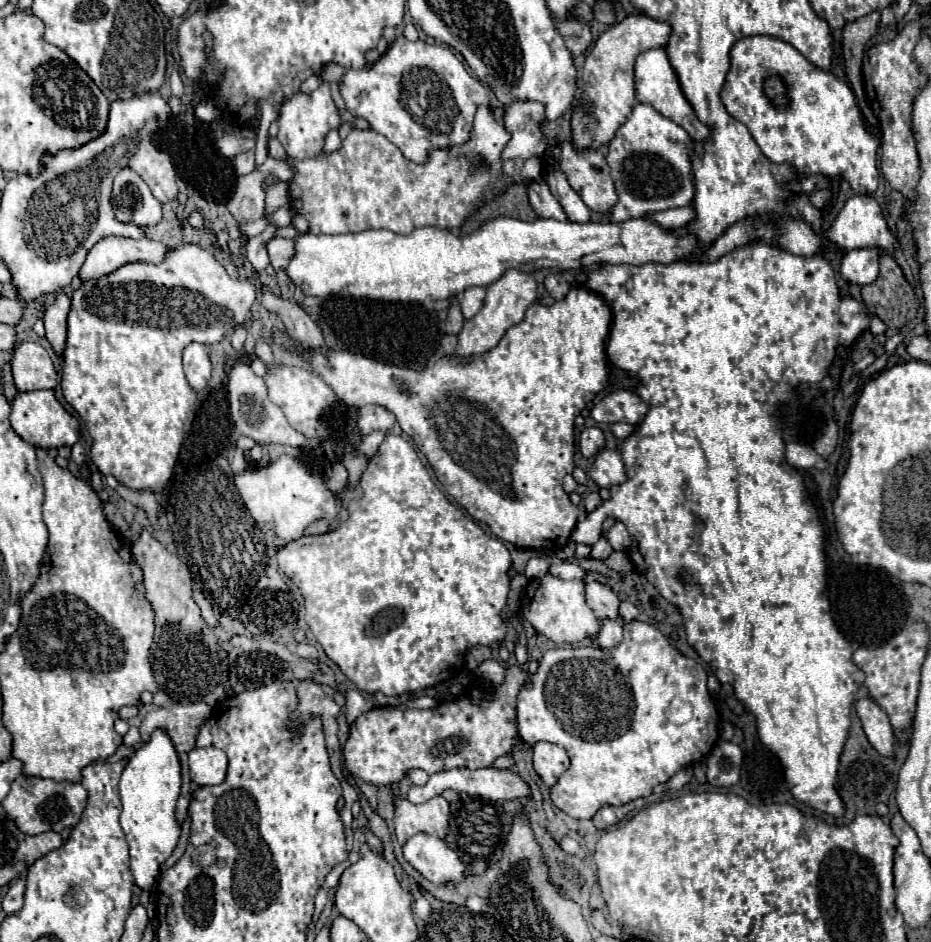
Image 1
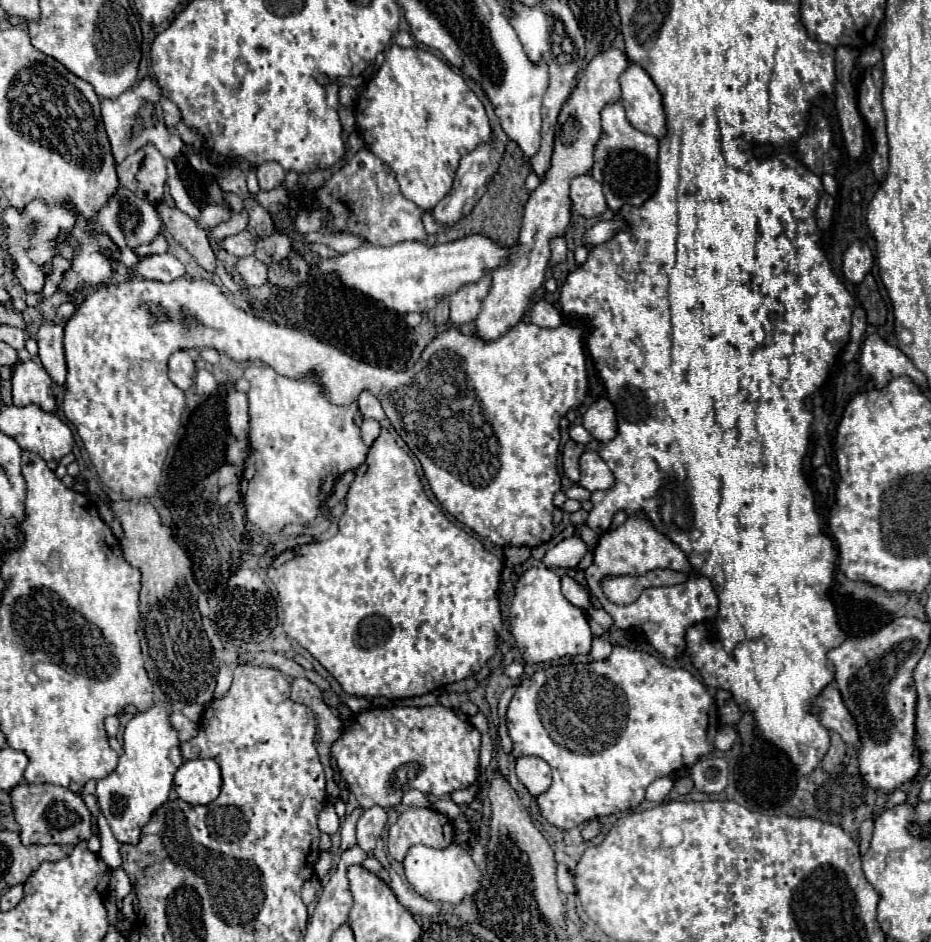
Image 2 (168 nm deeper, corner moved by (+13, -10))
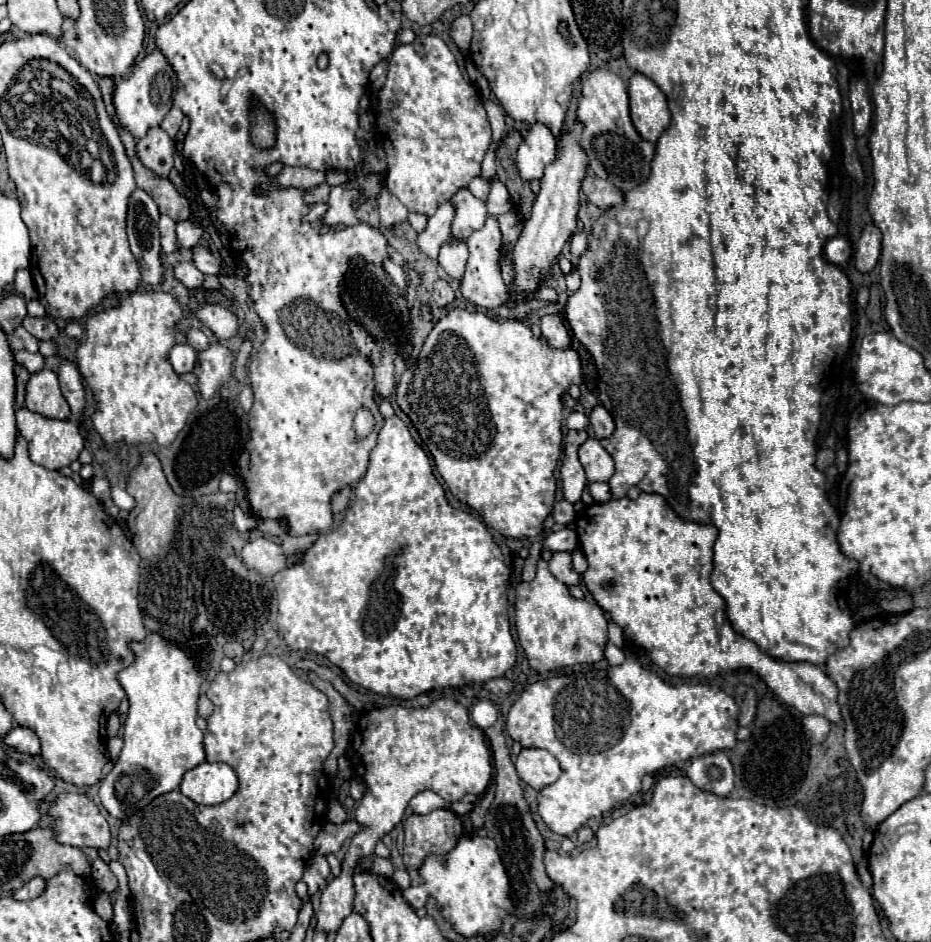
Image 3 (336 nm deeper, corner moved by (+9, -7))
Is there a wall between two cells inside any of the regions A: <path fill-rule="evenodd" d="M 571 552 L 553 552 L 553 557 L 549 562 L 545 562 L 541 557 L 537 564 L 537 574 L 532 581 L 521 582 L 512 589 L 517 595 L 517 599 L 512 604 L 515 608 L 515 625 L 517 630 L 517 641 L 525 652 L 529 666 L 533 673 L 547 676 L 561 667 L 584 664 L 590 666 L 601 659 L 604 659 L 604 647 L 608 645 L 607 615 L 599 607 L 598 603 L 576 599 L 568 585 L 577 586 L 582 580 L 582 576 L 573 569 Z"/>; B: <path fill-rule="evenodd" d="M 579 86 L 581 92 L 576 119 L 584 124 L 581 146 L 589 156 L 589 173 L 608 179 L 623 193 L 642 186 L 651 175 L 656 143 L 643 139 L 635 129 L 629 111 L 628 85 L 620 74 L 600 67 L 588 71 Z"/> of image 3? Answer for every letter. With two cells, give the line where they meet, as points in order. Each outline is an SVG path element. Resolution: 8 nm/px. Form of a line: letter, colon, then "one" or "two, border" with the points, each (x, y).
A: two, border (548, 562), (548, 570), (567, 586)
B: one

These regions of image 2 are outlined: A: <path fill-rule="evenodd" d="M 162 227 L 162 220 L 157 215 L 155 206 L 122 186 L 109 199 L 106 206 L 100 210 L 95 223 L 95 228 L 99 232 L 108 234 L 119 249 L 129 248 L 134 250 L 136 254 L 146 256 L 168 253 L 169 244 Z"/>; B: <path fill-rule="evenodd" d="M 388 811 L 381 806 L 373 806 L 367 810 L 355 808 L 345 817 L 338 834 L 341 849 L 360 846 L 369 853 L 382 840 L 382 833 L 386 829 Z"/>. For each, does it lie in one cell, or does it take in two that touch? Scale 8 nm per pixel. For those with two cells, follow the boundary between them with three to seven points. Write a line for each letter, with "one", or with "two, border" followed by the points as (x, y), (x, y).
A: two, border (161, 230), (151, 241), (133, 249)
B: two, border (364, 810), (355, 824), (355, 838), (358, 844)

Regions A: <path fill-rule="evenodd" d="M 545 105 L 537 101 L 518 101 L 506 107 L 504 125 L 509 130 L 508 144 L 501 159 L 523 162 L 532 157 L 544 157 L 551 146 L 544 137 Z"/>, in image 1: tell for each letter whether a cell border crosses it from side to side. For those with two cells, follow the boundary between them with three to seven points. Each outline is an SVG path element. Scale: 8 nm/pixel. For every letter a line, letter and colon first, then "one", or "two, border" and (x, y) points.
A: one

